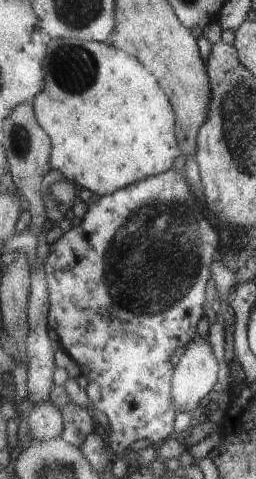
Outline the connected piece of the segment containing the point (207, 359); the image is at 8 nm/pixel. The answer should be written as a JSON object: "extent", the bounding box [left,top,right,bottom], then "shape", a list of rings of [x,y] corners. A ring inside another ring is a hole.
{"extent":[173,337,223,416],"shape":[[[200,337],[194,339],[186,348],[186,352],[175,368],[175,378],[173,380],[173,393],[180,411],[186,411],[190,416],[200,410],[202,400],[214,392],[218,381],[221,382],[223,376],[220,375],[220,359],[216,357],[214,346],[210,344],[210,339]]]}

